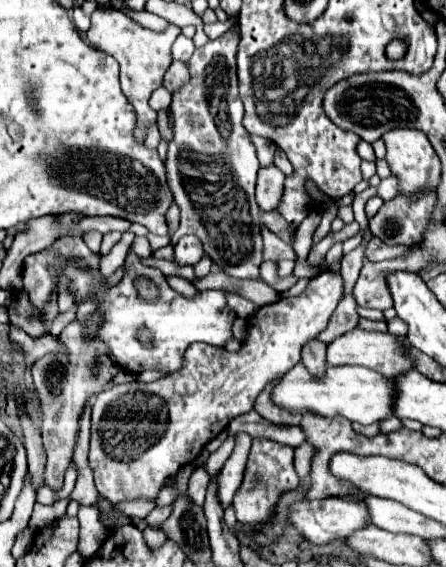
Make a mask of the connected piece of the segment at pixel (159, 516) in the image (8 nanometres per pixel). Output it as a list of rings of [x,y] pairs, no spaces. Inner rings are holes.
[[[172,506],[155,507],[146,517],[146,522],[149,526],[162,524],[172,512]]]

